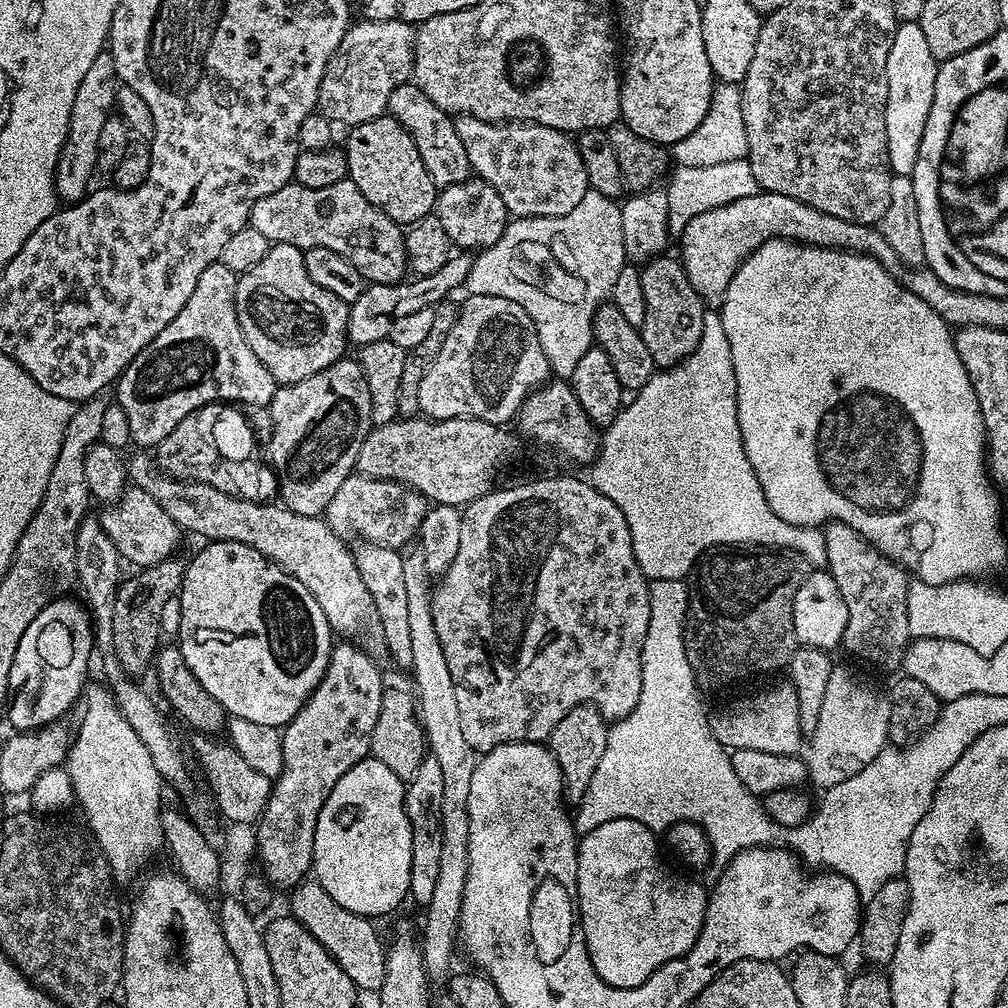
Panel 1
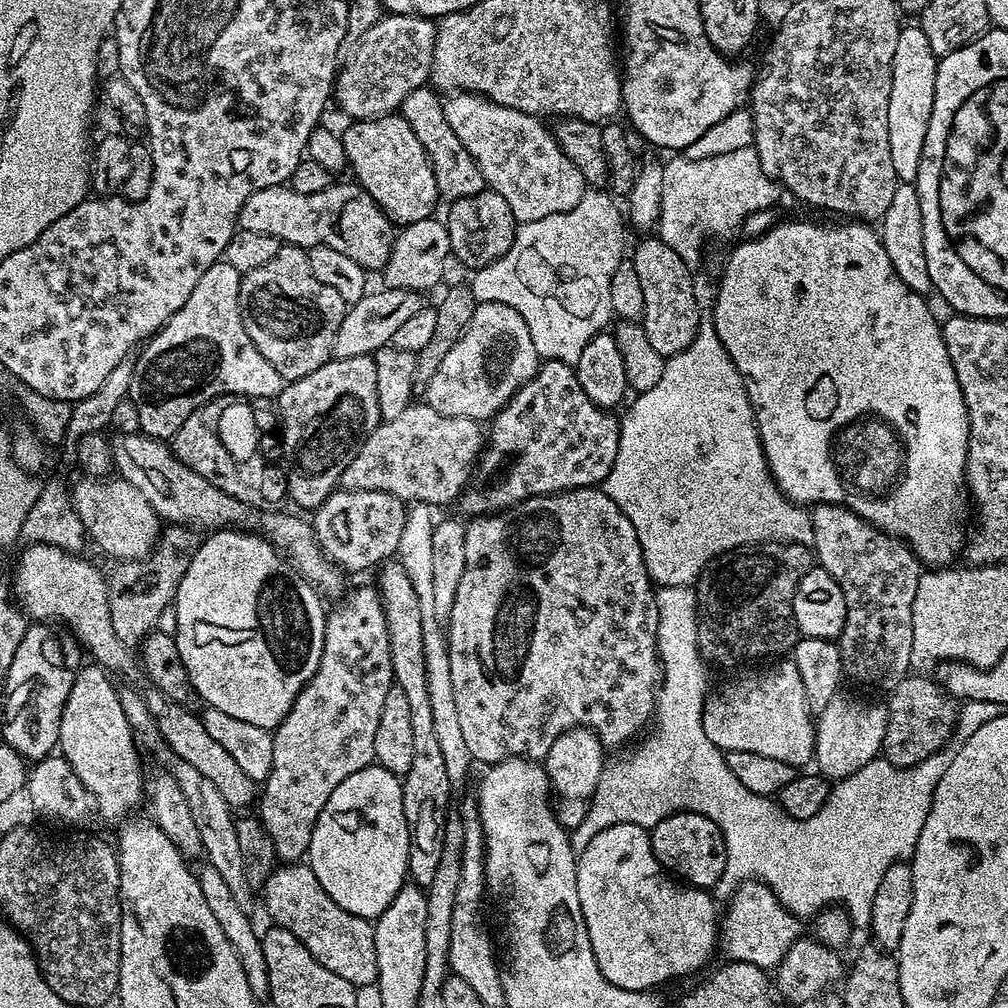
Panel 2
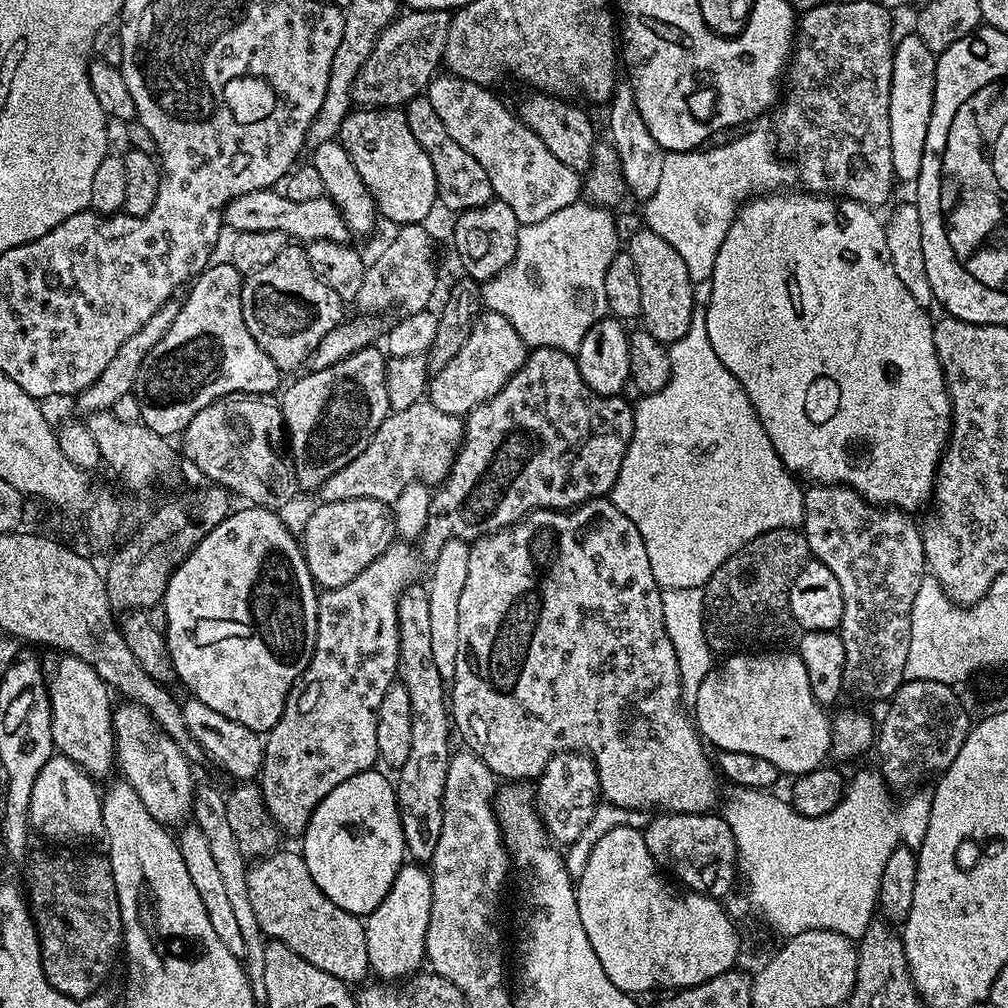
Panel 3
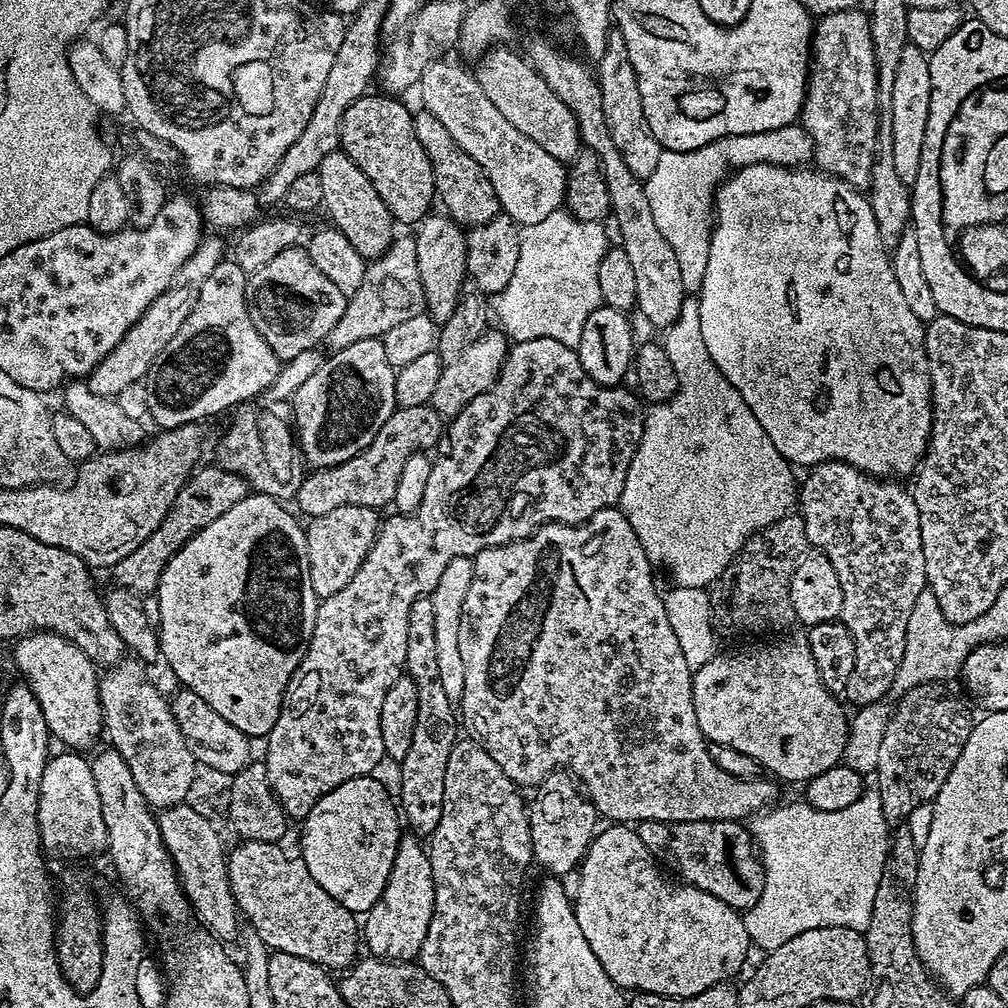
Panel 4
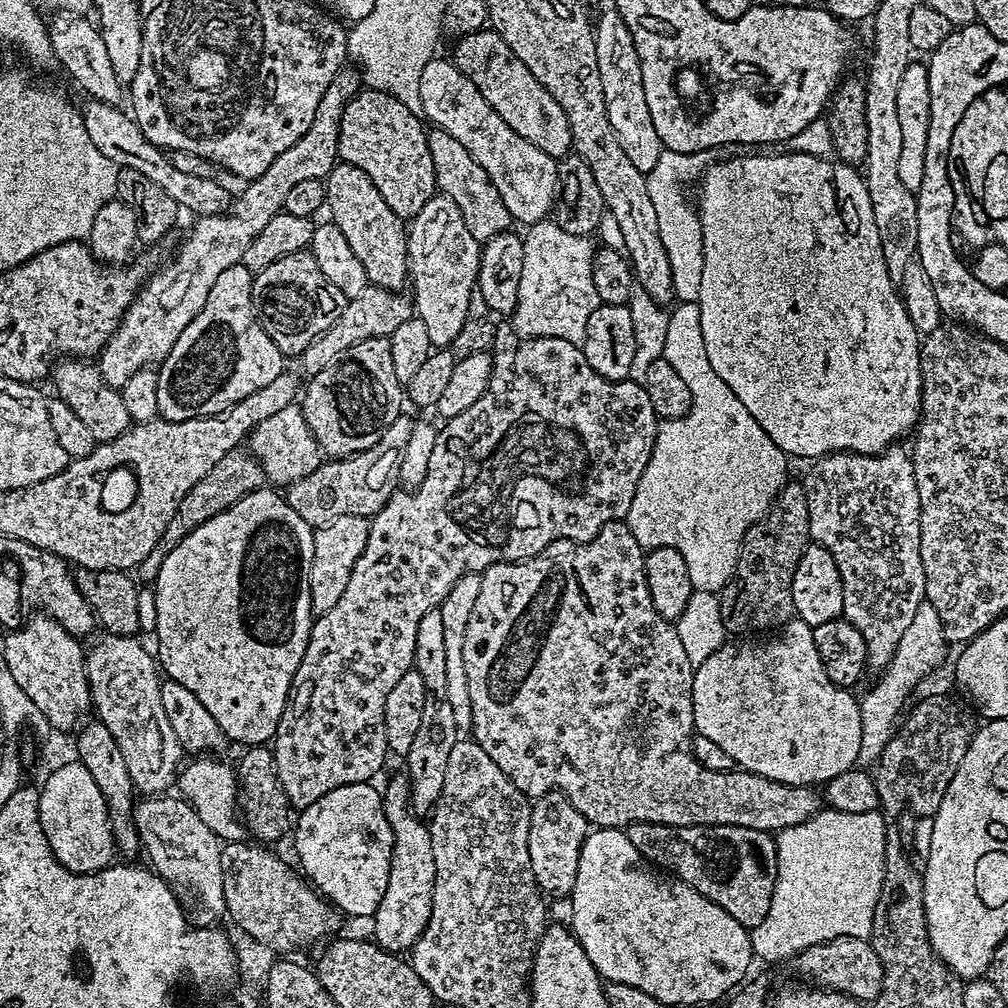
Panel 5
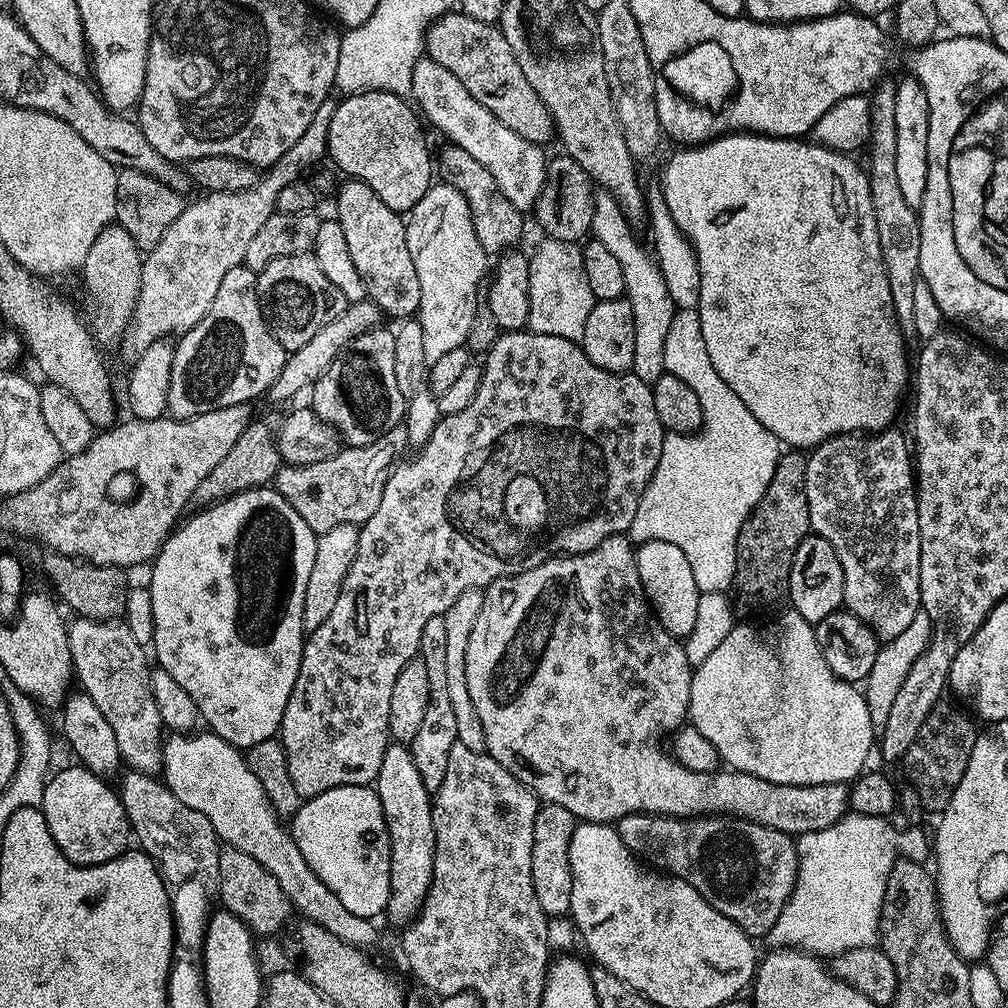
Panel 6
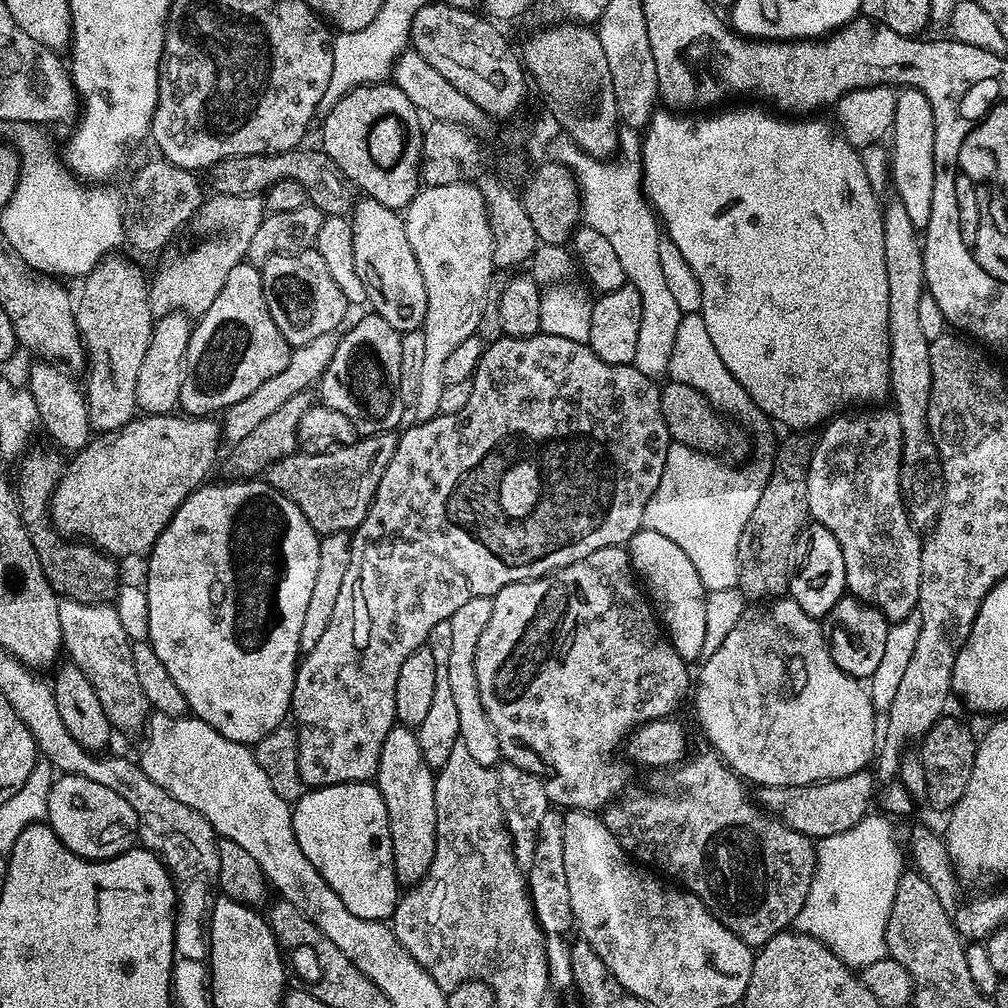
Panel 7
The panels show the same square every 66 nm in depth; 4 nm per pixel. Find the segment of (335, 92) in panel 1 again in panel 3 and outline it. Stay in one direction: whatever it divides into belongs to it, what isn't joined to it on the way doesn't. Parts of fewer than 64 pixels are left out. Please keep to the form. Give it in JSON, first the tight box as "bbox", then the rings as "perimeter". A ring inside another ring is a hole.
{"bbox":[352,10,450,108],"perimeter":[[[410,10],[396,17],[366,58],[352,87],[353,101],[361,108],[401,107],[423,93],[441,65],[450,20],[449,11]]]}

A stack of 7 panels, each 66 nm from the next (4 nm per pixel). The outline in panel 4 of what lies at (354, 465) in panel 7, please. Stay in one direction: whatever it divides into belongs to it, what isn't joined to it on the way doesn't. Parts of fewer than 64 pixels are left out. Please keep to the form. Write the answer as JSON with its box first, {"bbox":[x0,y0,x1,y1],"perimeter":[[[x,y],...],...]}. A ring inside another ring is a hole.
{"bbox":[294,404,446,518],"perimeter":[[[428,404],[397,407],[390,418],[386,418],[386,426],[378,430],[374,442],[370,442],[366,450],[354,454],[354,458],[333,468],[309,471],[302,486],[296,491],[294,504],[308,518],[330,514],[330,510],[338,510],[340,506],[366,506],[380,510],[383,509],[383,504],[391,505],[396,483],[402,475],[402,466],[406,466],[406,460],[416,452],[435,449],[445,428],[446,424],[440,413]]]}

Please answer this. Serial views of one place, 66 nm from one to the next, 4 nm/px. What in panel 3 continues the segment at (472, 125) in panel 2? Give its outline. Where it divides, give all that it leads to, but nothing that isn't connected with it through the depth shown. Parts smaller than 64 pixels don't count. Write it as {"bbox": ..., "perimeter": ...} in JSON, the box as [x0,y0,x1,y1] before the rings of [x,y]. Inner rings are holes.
{"bbox":[426,74,582,225],"perimeter":[[[436,74],[429,81],[426,95],[430,106],[434,106],[442,126],[450,138],[466,150],[486,170],[490,178],[493,195],[510,207],[520,224],[532,225],[542,222],[557,210],[579,201],[582,194],[581,173],[570,170],[570,166],[558,162],[542,138],[534,134],[495,96],[491,87],[475,84],[451,74]]]}

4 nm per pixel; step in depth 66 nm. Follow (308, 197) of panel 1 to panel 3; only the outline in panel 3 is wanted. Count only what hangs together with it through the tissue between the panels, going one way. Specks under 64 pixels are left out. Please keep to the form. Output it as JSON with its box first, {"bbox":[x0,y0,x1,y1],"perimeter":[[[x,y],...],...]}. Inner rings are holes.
{"bbox":[224,188,350,244],"perimeter":[[[263,188],[250,194],[242,194],[231,200],[224,208],[224,223],[233,233],[246,230],[282,230],[293,241],[329,240],[347,244],[350,233],[338,206],[327,196],[319,196],[310,202],[290,202],[283,191]]]}

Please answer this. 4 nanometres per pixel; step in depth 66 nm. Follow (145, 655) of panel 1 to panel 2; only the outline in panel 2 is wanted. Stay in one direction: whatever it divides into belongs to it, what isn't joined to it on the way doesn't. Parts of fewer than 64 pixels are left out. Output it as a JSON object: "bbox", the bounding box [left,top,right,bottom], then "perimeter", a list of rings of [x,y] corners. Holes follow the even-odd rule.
{"bbox":[107,524,201,649],"perimeter":[[[173,524],[161,531],[156,547],[148,556],[140,560],[126,560],[115,565],[116,569],[107,577],[108,605],[110,622],[114,625],[114,634],[122,638],[127,648],[135,649],[141,640],[151,632],[157,631],[156,619],[164,611],[173,607],[176,591],[194,558],[200,549],[201,533],[191,526]]]}

